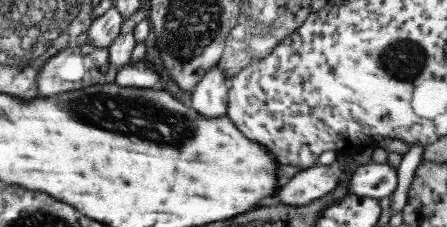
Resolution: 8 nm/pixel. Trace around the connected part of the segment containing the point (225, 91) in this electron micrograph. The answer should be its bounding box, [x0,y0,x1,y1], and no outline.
[192,67,231,117]

